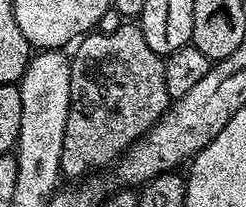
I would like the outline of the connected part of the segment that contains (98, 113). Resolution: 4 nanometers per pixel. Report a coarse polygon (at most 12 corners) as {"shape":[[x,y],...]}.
{"shape":[[140,24],[71,53],[61,171],[110,168],[168,111]]}

